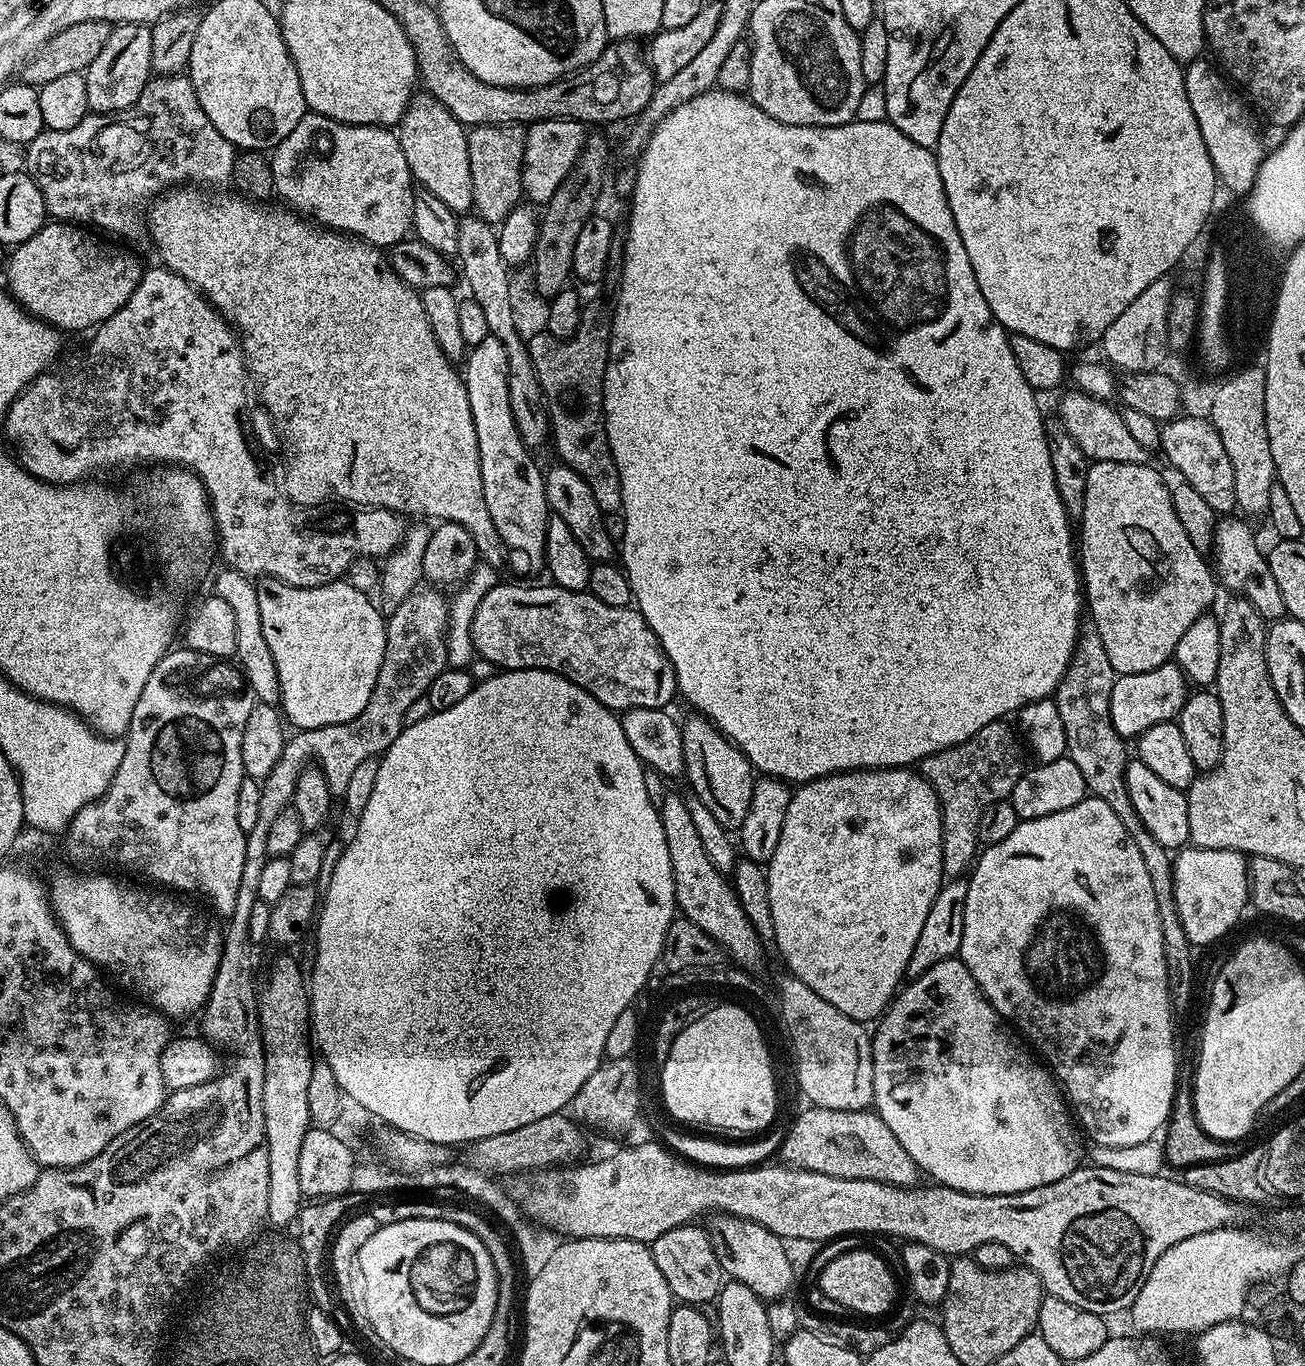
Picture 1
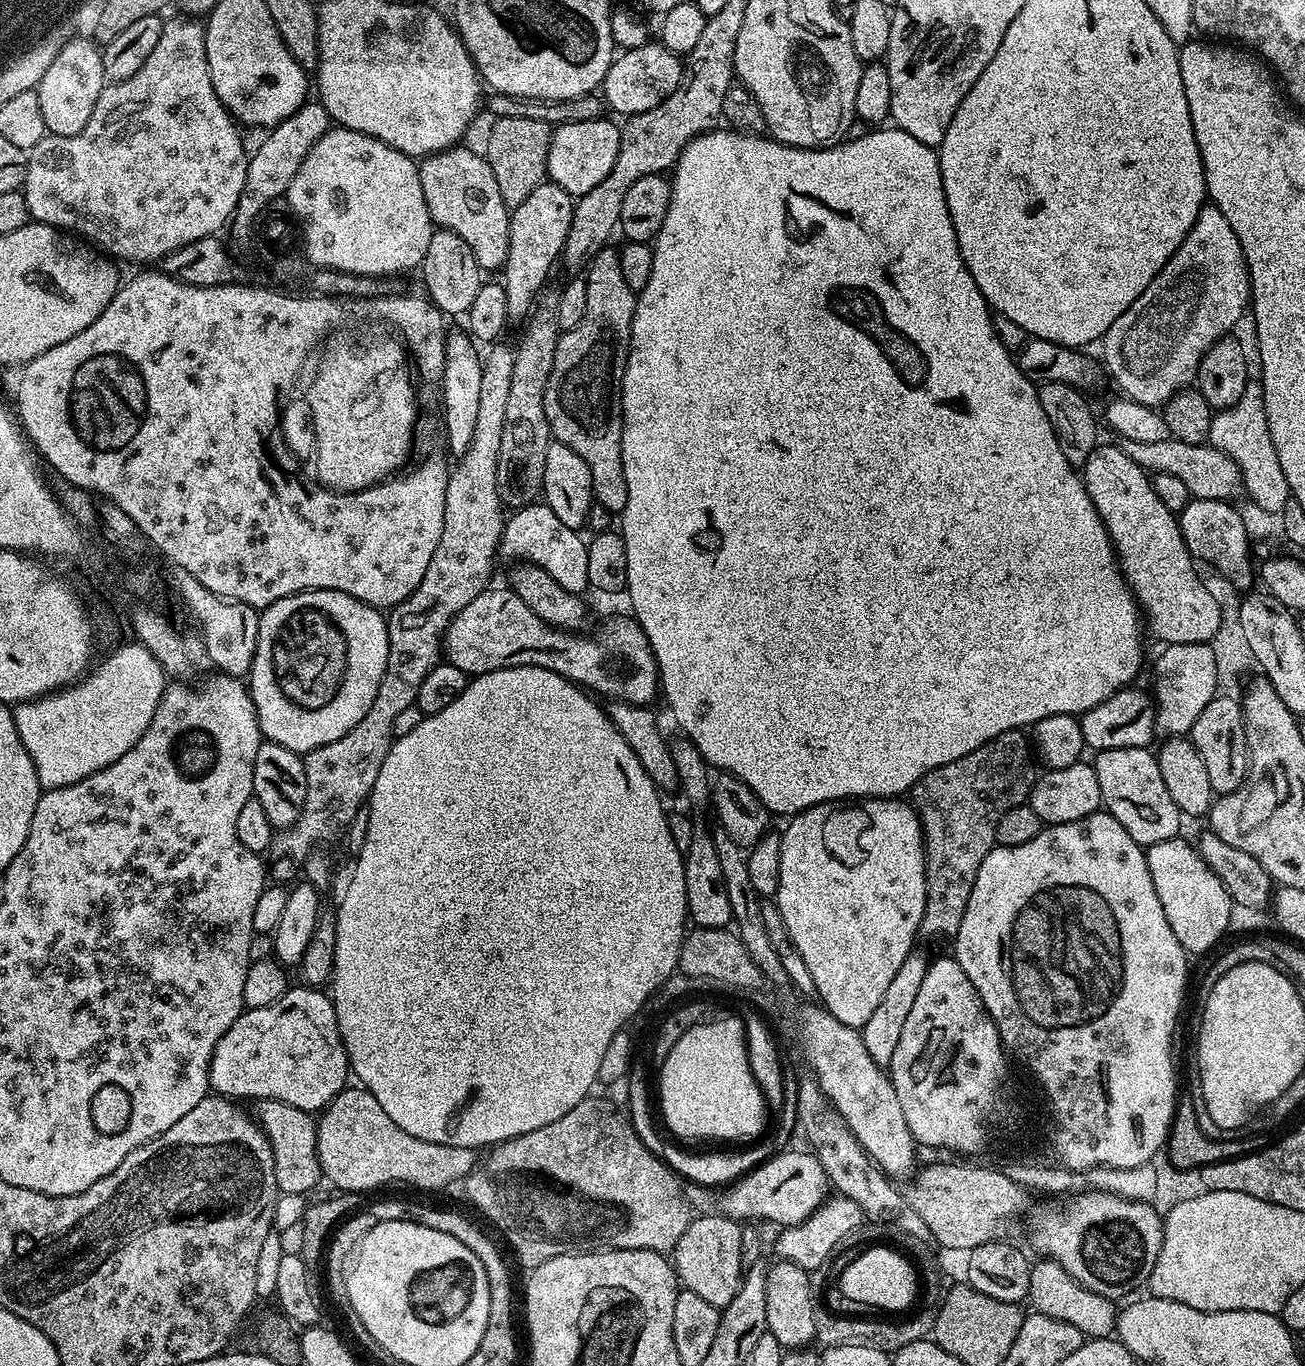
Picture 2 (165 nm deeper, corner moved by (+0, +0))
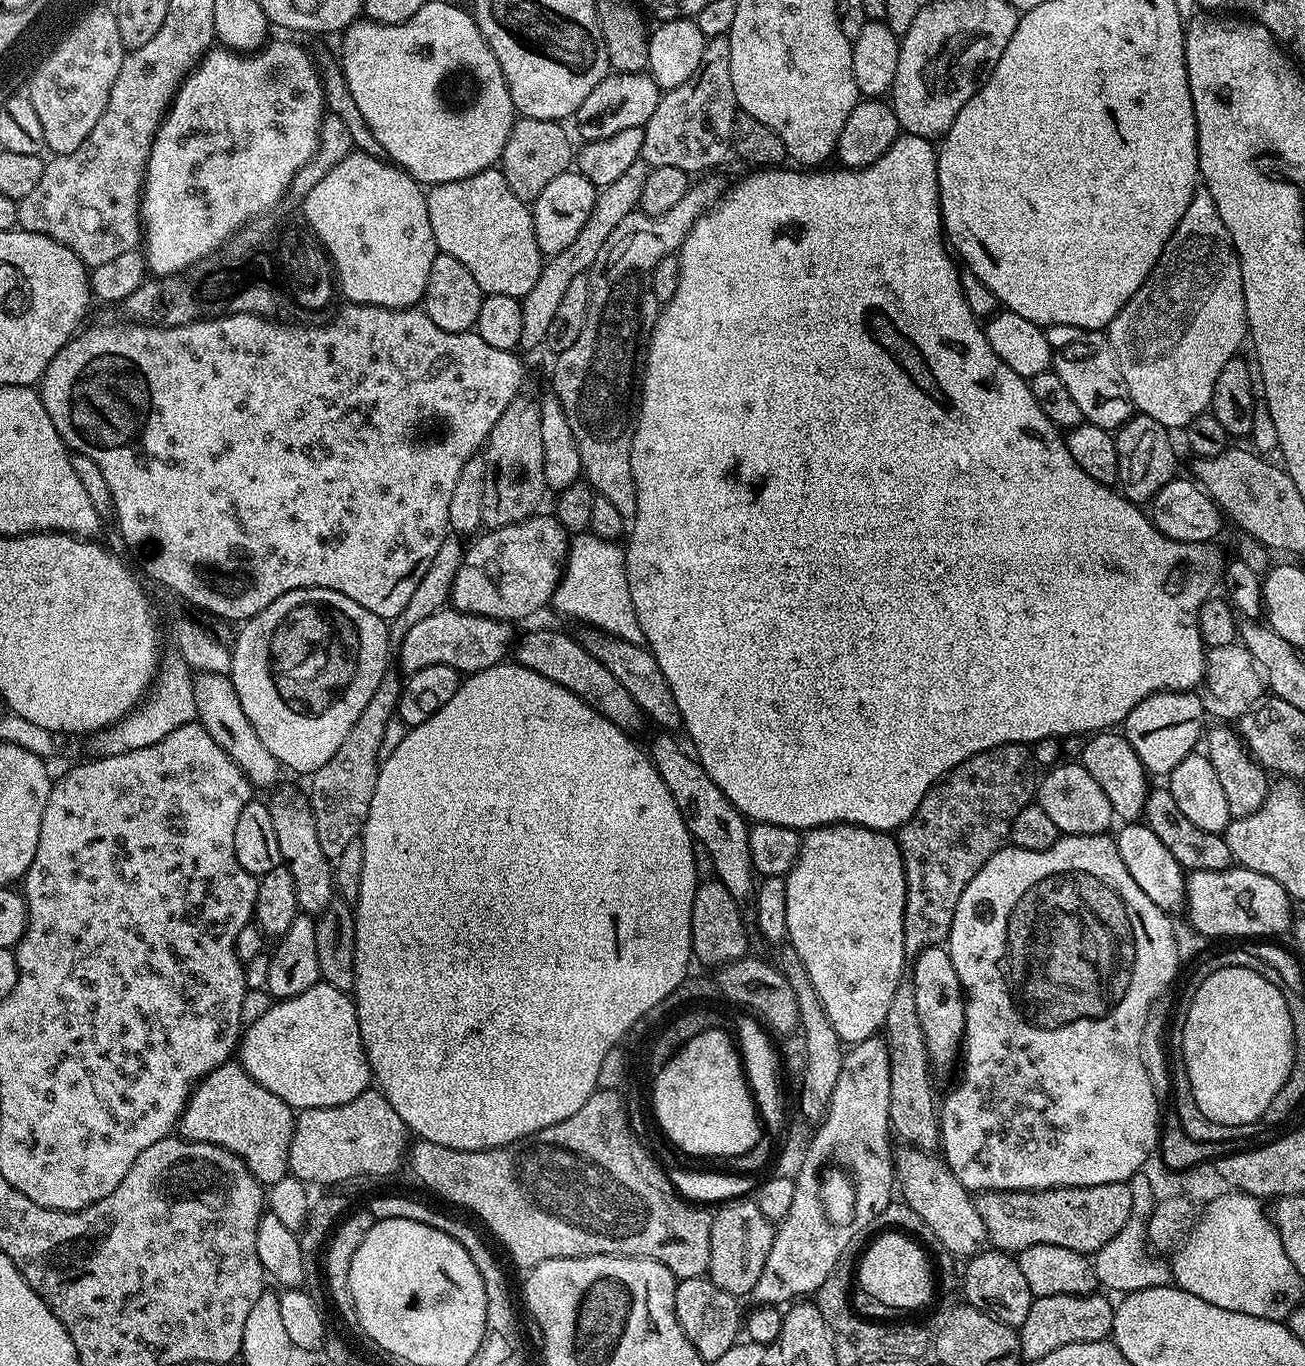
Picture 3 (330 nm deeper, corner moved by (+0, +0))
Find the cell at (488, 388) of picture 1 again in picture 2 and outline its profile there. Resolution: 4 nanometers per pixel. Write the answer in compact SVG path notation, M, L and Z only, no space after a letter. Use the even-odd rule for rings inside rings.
M551 182L539 184L534 190L534 194L530 194L530 198L526 198L526 202L522 202L510 212L510 250L506 254L506 262L502 269L502 283L506 290L506 310L508 311L509 321L523 321L525 317L531 313L534 307L534 301L544 291L549 283L548 275L552 272L552 263L561 259L564 251L564 243L566 242L566 234L570 230L570 222L572 221L572 210L574 207L574 198L566 190L562 190L562 186Z

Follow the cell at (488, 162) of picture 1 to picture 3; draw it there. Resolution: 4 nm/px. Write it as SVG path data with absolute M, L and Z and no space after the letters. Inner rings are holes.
M529 116L517 119L516 123L513 124L510 134L506 138L504 153L500 155L498 167L504 173L510 190L514 190L514 194L518 194L520 200L525 202L536 200L538 194L542 194L542 190L546 190L546 185L554 182L554 178L558 178L558 174L567 172L573 167L574 147L572 148L571 142L568 141L564 127L563 123L554 120L539 120Z

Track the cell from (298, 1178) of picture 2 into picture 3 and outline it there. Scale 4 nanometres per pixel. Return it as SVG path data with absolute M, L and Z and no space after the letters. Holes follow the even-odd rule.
M229 1062L215 1068L196 1085L180 1116L178 1132L185 1140L229 1148L261 1184L271 1186L289 1175L288 1155L295 1125L291 1106L282 1102L278 1094L270 1094L270 1090L254 1082L239 1062Z

